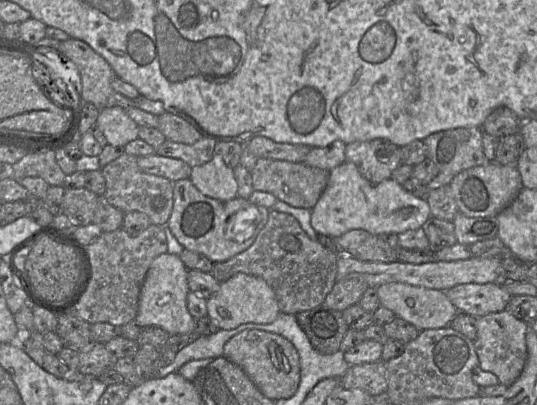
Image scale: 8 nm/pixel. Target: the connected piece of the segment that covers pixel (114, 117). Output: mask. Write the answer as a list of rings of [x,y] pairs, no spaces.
[[[117,105],[100,109],[96,125],[112,146],[124,147],[138,138],[139,125],[128,116],[126,109]]]

